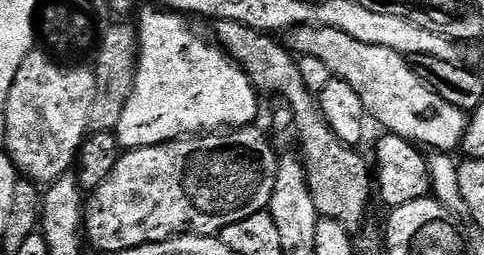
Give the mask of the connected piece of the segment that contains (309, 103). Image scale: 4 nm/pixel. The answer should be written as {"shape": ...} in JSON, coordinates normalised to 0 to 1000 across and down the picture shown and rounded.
{"shape":[[[446,82],[444,157],[457,192],[504,275],[521,333],[539,369],[572,365],[599,431],[599,475],[612,490],[612,553],[620,565],[616,612],[628,647],[628,686],[636,702],[636,745],[649,780],[649,812],[661,851],[680,851],[702,878],[713,882],[723,906],[736,906],[736,894],[752,867],[752,847],[760,835],[760,784],[773,773],[773,694],[764,675],[764,647],[750,631],[744,616],[733,616],[729,588],[717,569],[709,569],[698,545],[698,529],[690,529],[690,514],[682,514],[682,498],[669,478],[661,451],[661,420],[655,384],[632,341],[632,325],[624,325],[624,286],[614,227],[585,173],[570,165],[568,141],[556,137],[541,114],[527,114],[514,98],[502,98],[490,82]]]}

